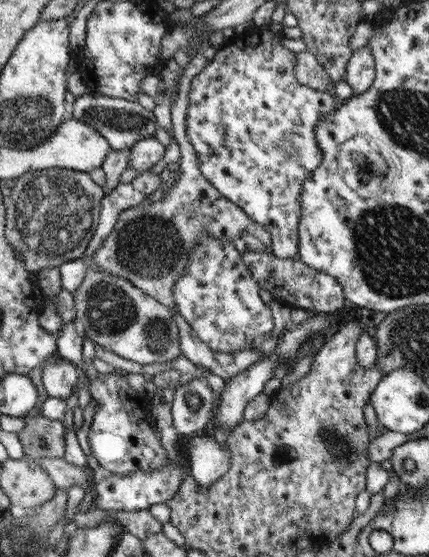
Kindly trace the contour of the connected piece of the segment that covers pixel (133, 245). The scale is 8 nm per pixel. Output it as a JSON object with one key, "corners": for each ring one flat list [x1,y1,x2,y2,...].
{"corners":[[214,47,197,50,196,55,183,70,178,85,177,100,170,109,173,134,181,152,181,174,175,181,172,191,152,204,147,204,145,201,145,203,138,203,121,211,113,234,106,237,105,242,94,254,93,267,97,268,98,273,104,272,128,280,129,283,135,284,141,288,141,291,159,300,167,308,177,309,176,300,173,299,173,286,185,274,185,268,189,264,189,255,205,234,211,234,225,241,241,239,242,232,246,230,257,237,265,247,272,246,271,234,257,225,243,208,217,190,203,174,199,160,196,158,196,150,186,135,186,115,191,82,213,60,215,54,217,50]]}

